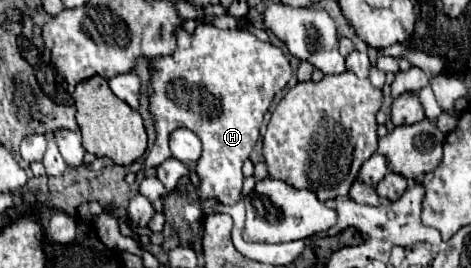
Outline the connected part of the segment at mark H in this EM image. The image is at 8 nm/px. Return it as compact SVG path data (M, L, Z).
M198 24L192 34L186 32L184 28L178 28L174 32L174 38L176 38L174 54L148 60L150 66L148 102L150 102L150 114L154 116L156 140L150 152L146 154L146 166L157 167L171 157L170 134L177 128L190 128L202 140L202 156L196 162L196 174L200 176L198 196L202 200L216 198L224 204L234 204L240 200L242 194L242 180L244 180L242 162L250 156L260 136L260 124L274 94L288 84L292 76L292 66L280 48L258 40L252 32L242 28L222 30L212 24Z

